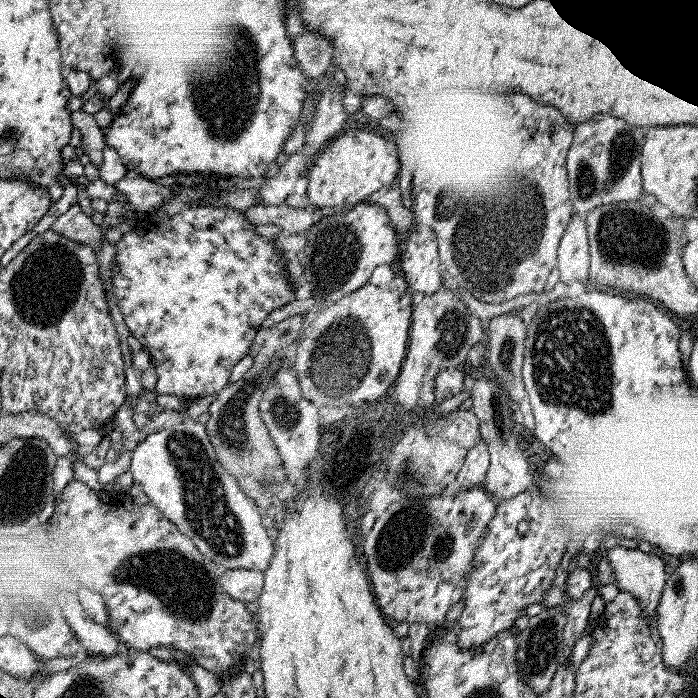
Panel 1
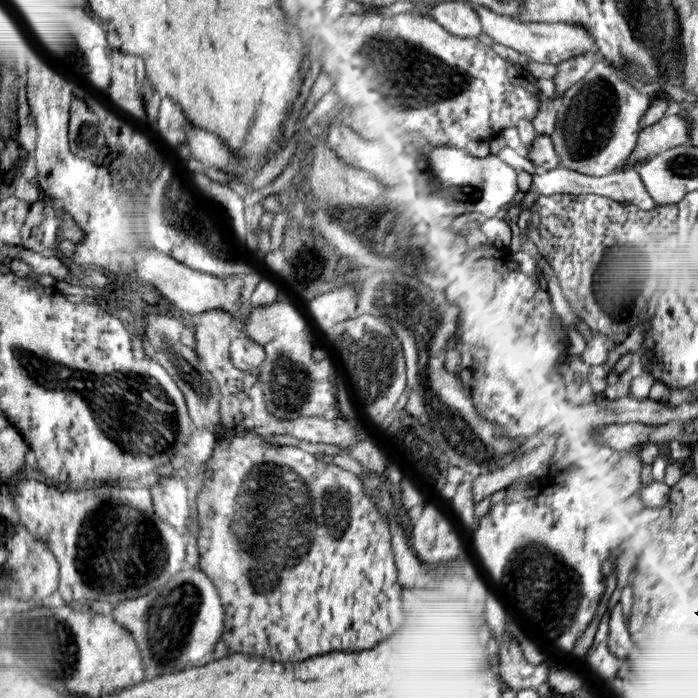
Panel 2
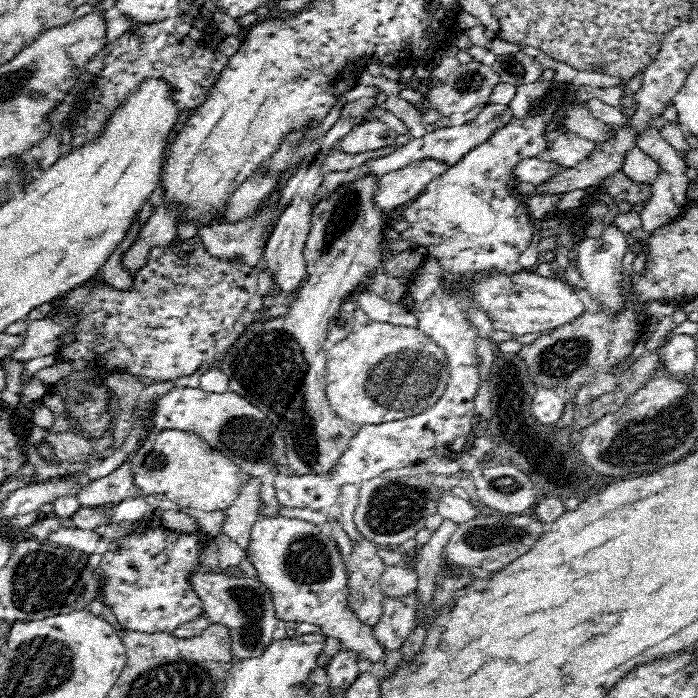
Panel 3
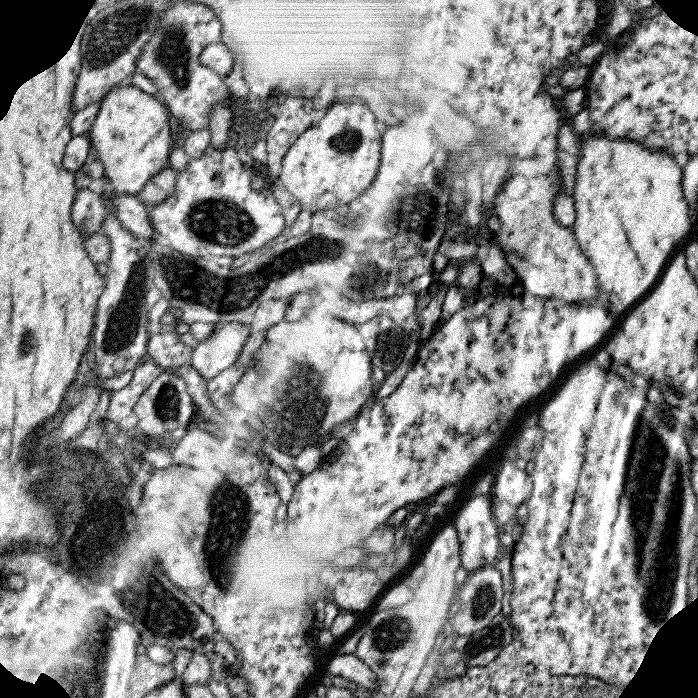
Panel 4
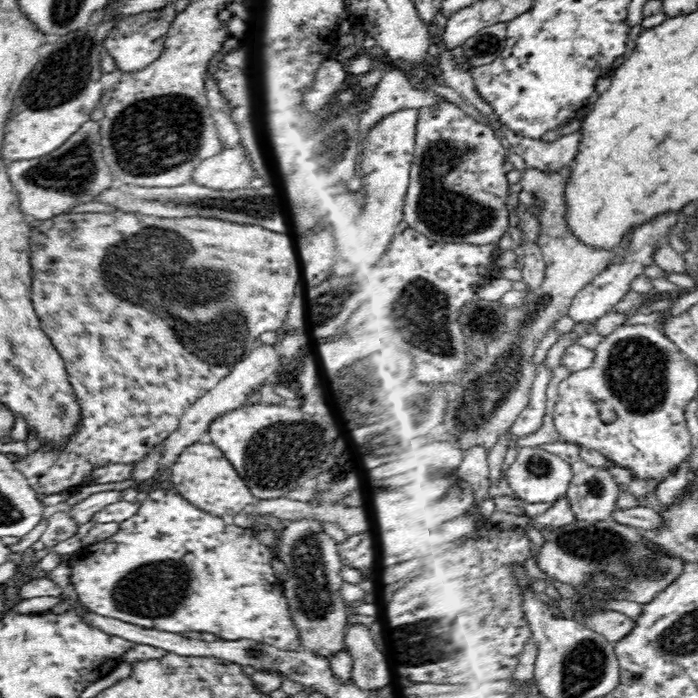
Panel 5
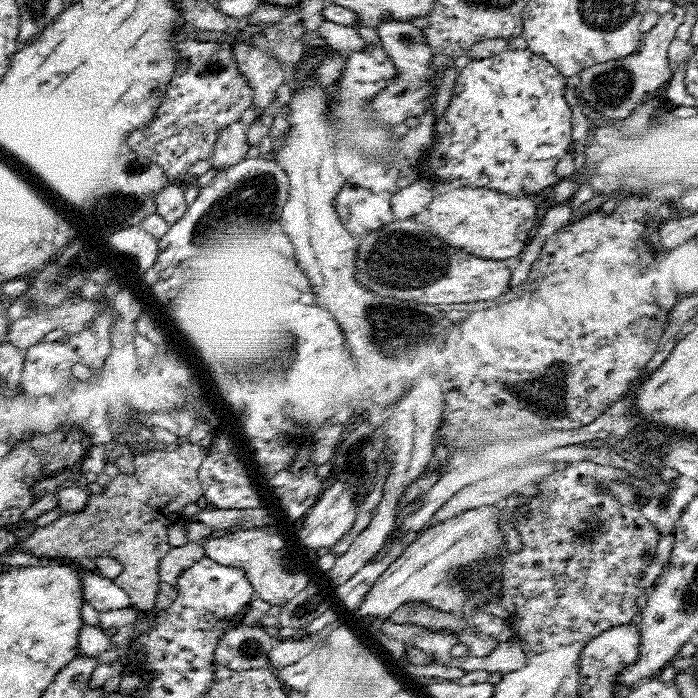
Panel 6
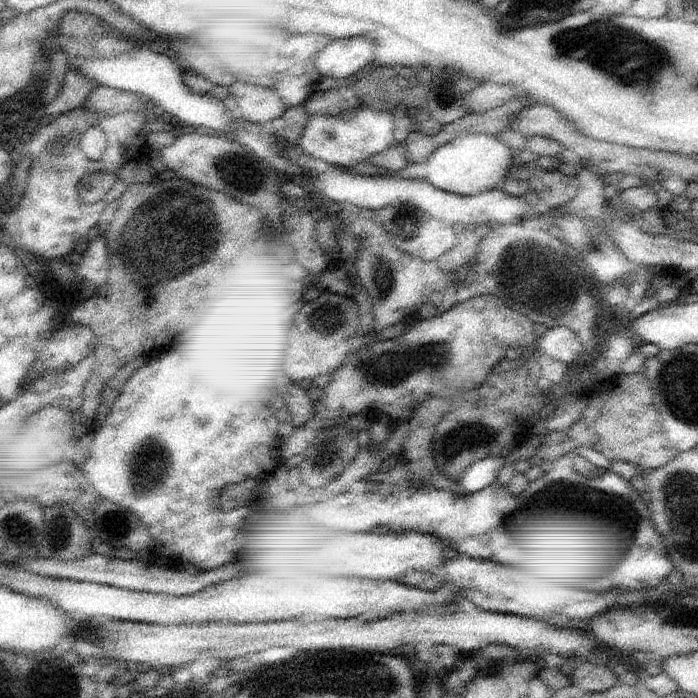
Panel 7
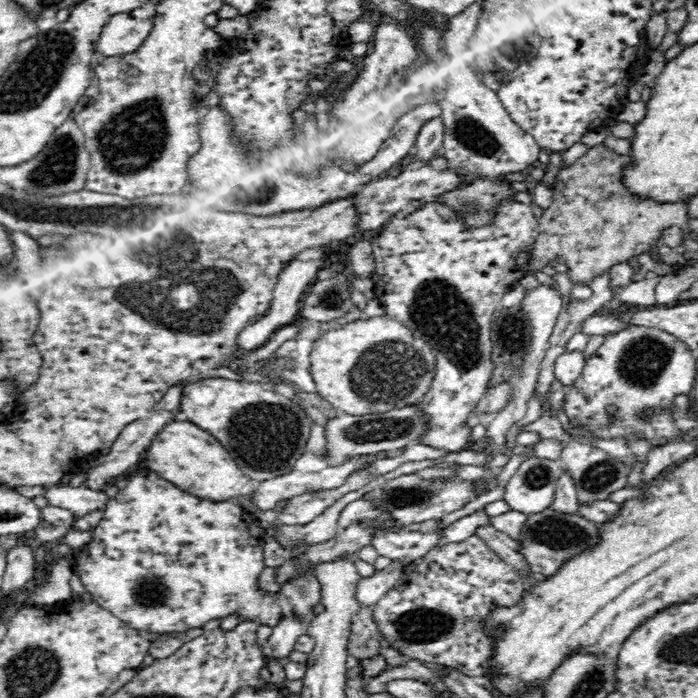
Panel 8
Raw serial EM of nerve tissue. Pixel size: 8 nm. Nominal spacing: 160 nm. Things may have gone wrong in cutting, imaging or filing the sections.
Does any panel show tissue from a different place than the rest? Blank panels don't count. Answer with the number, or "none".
7

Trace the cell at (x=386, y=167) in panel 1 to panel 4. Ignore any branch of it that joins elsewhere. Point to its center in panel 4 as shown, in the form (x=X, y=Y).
(x=329, y=164)

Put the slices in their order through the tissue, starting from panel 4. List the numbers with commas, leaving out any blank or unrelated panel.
4, 3, 6, 8, 5, 2, 1

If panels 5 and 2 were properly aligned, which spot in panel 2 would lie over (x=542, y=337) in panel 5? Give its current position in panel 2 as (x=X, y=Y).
(x=355, y=177)

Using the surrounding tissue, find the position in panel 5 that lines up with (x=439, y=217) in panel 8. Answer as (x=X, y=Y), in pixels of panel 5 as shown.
(x=417, y=225)

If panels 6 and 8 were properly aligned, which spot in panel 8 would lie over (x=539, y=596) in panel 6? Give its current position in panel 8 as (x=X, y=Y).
(x=189, y=82)

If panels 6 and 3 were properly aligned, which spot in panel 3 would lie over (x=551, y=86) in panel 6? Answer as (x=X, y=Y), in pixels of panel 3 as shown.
(x=107, y=592)

